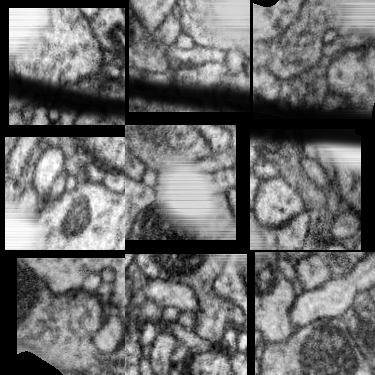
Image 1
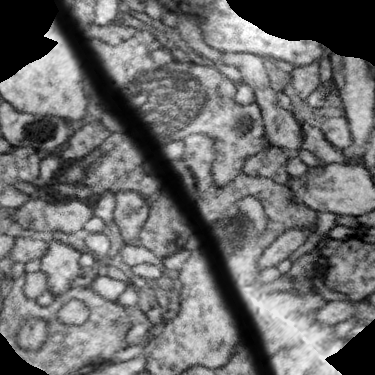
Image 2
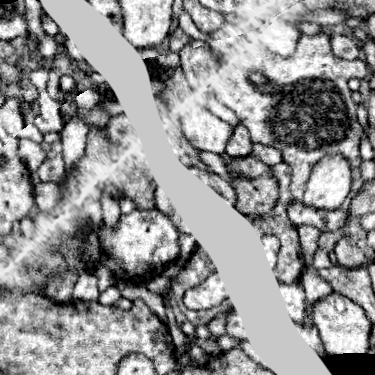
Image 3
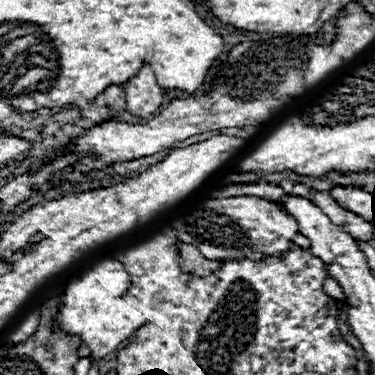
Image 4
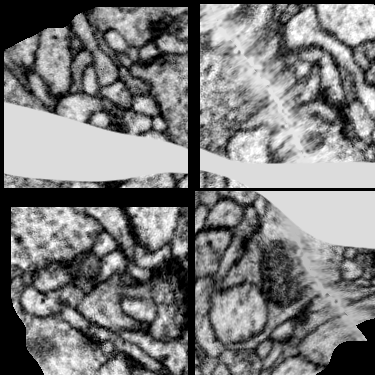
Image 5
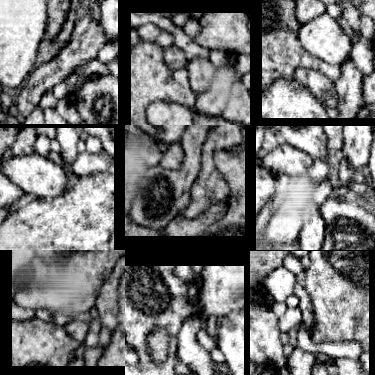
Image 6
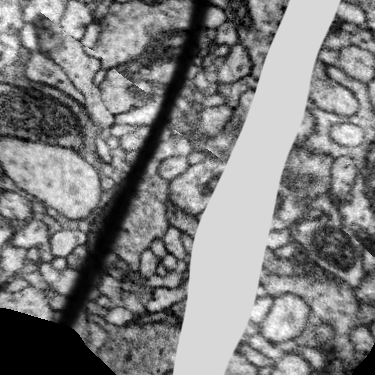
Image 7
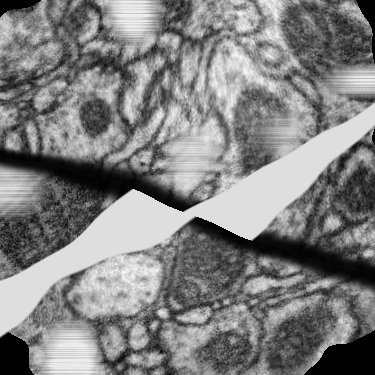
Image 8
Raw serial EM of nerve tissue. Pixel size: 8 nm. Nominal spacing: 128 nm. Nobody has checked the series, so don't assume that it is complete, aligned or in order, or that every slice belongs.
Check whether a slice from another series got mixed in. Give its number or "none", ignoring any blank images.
4

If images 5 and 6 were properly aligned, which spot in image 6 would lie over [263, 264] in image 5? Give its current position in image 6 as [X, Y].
[128, 308]

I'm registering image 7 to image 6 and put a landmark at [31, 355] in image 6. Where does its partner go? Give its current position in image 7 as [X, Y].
[125, 48]

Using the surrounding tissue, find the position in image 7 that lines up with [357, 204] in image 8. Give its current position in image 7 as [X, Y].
[334, 259]

